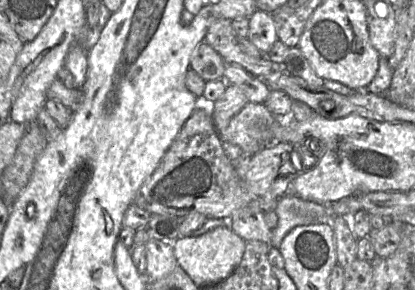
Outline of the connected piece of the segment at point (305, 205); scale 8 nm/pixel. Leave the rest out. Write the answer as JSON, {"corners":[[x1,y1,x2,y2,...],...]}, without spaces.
{"corners":[[296,195,282,196,274,211,278,216,278,223,272,231,271,245,277,249,293,228,317,223,331,226,333,218,339,216,328,214,329,205,306,201]]}

